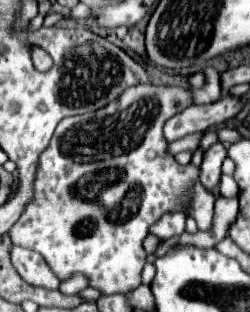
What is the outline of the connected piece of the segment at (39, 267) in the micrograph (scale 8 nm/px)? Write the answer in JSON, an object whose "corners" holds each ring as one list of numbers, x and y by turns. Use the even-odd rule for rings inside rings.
{"corners":[[30,251,30,285,46,289,58,289,60,285,60,279,52,273,44,257,36,251]]}

